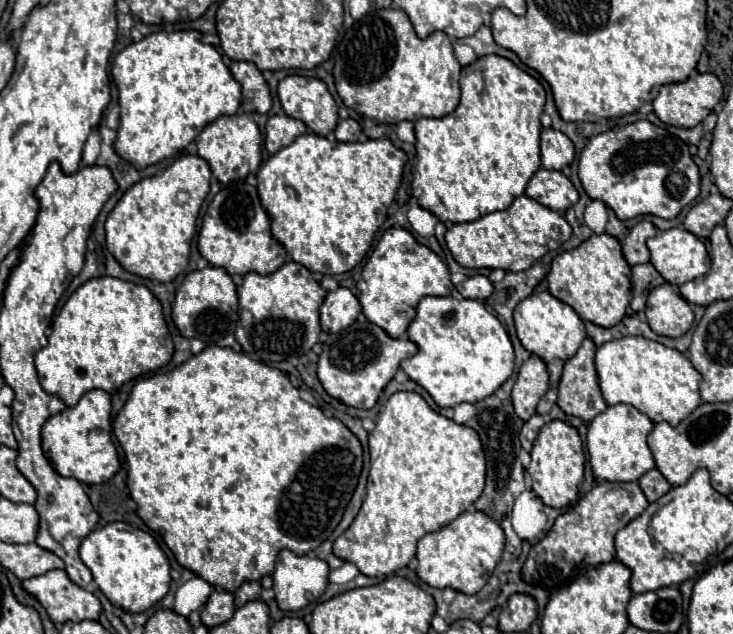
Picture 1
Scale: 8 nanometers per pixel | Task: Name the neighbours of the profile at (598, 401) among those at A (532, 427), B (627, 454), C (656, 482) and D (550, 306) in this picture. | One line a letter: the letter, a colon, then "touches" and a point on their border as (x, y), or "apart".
A: apart
B: touches (597, 414)
C: apart
D: touches (563, 367)

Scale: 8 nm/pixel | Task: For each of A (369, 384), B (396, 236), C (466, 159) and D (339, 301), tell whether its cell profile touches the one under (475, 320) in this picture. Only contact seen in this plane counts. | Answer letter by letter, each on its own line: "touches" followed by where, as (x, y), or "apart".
A: touches (410, 356)
B: touches (417, 305)
C: apart
D: apart

